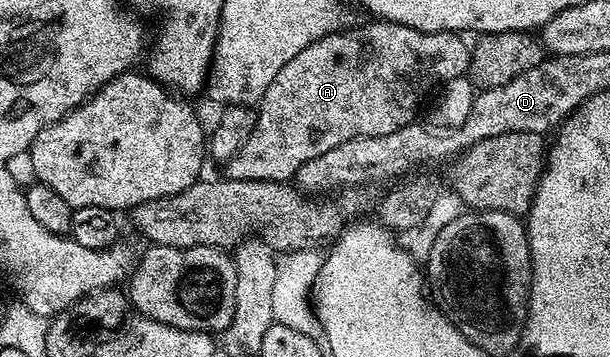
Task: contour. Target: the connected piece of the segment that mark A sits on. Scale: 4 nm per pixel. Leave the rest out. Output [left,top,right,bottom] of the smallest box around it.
[224,21,471,180]

